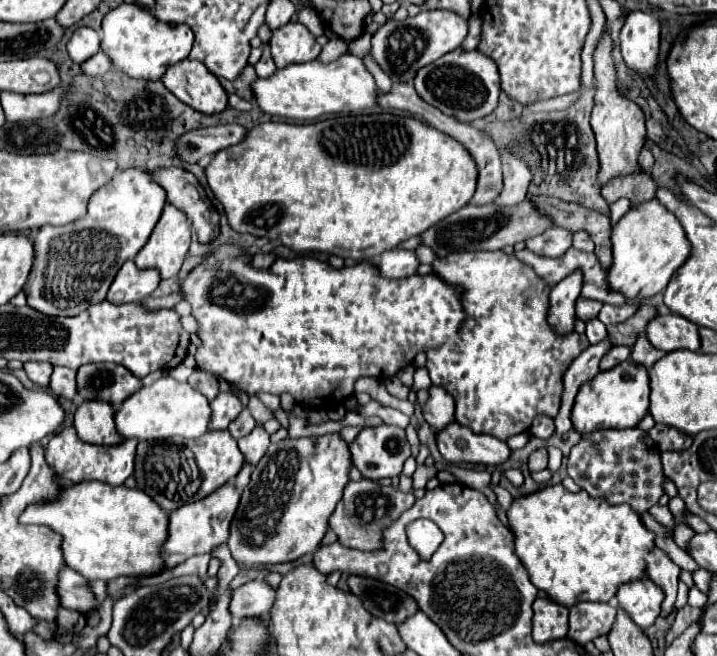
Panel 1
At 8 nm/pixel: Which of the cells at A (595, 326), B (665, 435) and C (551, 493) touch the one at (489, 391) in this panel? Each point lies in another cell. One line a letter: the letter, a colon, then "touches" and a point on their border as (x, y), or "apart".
A: touches (587, 339)
B: apart
C: apart

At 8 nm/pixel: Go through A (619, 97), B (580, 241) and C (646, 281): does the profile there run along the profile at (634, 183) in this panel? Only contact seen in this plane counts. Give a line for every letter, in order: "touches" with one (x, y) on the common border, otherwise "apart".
A: touches (618, 177)
B: apart
C: touches (642, 203)

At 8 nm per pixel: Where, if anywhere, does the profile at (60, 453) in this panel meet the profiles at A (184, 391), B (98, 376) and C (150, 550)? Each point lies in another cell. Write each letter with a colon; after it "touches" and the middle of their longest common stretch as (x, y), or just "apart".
A: touches (132, 438)
B: apart
C: touches (100, 482)

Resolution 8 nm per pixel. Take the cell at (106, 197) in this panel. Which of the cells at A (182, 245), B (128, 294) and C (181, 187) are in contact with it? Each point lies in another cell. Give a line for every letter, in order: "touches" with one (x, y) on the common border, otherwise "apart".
A: touches (151, 232)
B: touches (115, 276)
C: touches (159, 185)

